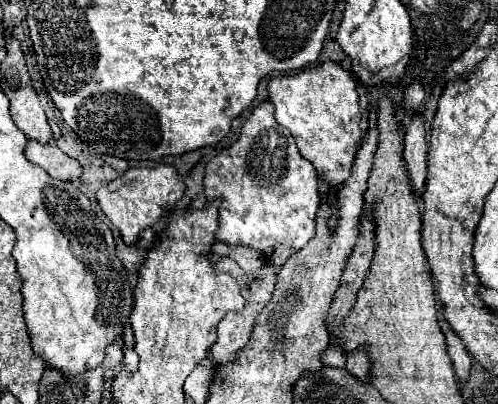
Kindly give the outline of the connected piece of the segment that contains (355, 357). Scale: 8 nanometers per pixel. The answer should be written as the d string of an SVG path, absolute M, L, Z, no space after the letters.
M361 349L347 353L347 365L345 365L345 367L347 367L347 371L353 373L355 377L359 377L359 379L363 379L363 381L369 379L371 361L369 361L369 357L367 357Z

